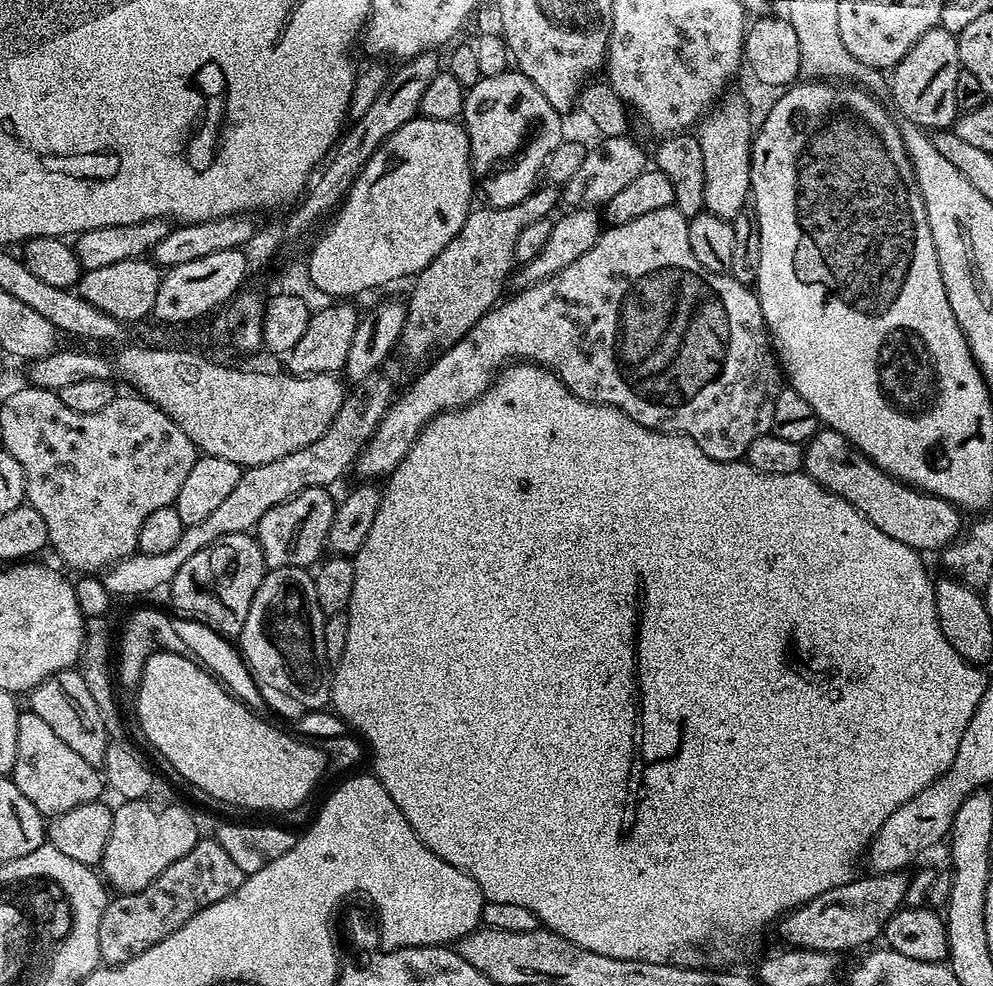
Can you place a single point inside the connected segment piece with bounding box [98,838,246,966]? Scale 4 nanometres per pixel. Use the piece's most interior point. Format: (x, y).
(133, 921)

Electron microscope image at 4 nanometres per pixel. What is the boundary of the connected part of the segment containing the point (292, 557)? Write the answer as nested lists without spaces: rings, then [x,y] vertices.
[[[307,488],[297,496],[291,496],[286,502],[274,506],[274,510],[266,510],[266,514],[262,514],[262,518],[255,526],[254,535],[260,544],[265,565],[269,569],[308,570],[325,555],[330,522],[334,522],[337,505],[337,501],[332,500],[330,493],[328,488]]]

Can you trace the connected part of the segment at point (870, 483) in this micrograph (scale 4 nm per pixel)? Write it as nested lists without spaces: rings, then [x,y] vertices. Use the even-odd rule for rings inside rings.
[[[832,428],[817,431],[804,448],[804,466],[809,481],[821,484],[826,490],[838,494],[854,510],[858,510],[882,534],[890,534],[902,546],[910,546],[921,554],[939,553],[957,539],[962,532],[961,509],[949,500],[922,492],[910,484],[895,480],[868,456],[853,448],[851,442]]]

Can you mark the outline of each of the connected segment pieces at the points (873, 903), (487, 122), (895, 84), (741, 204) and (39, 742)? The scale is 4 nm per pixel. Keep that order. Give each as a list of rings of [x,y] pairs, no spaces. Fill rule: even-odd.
[[[904,872],[867,875],[861,880],[854,878],[848,884],[834,886],[834,890],[826,890],[826,894],[818,894],[818,898],[789,912],[778,924],[783,943],[790,948],[841,954],[879,941],[885,922],[904,904],[909,877]]]
[[[509,70],[493,76],[480,76],[473,88],[467,89],[464,97],[462,123],[468,131],[470,142],[470,162],[472,163],[472,179],[475,187],[484,195],[483,203],[489,208],[514,206],[522,202],[537,187],[542,173],[547,166],[547,160],[555,148],[565,139],[566,133],[560,125],[561,113],[546,102],[542,90],[530,82],[518,70]]]
[[[941,26],[931,28],[896,64],[890,72],[890,92],[896,103],[895,111],[903,119],[909,120],[925,130],[948,130],[955,125],[957,118],[954,102],[954,82],[962,71],[958,36],[947,32]]]
[[[728,94],[705,115],[698,125],[698,139],[702,148],[705,171],[704,207],[718,218],[729,222],[745,211],[750,200],[752,183],[752,137],[754,120],[748,117],[748,104],[740,96]]]
[[[31,711],[21,712],[18,718],[18,750],[10,778],[46,818],[61,816],[66,810],[74,810],[74,806],[100,800],[106,792],[101,769],[74,754],[74,750]]]

